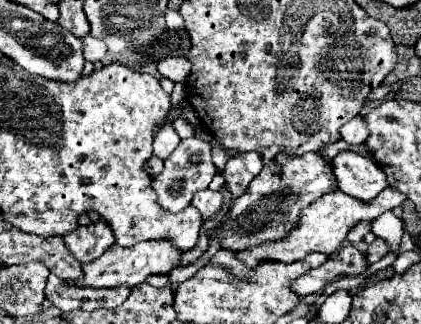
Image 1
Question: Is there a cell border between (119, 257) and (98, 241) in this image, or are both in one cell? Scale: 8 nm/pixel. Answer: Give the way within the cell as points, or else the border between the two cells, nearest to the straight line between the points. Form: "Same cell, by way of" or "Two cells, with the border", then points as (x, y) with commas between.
Two cells, with the border (82, 265), (100, 258), (105, 253), (105, 250), (109, 249), (109, 246), (116, 243)

